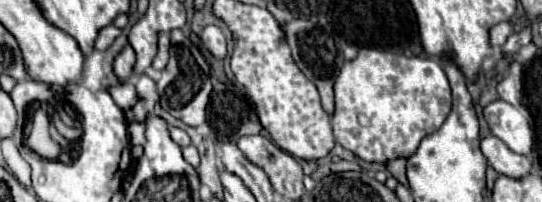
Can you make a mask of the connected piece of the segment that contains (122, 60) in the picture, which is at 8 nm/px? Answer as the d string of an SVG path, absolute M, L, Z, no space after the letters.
M126 46L114 60L114 72L118 76L118 80L126 80L132 74L132 66L134 66L134 50L130 46Z

